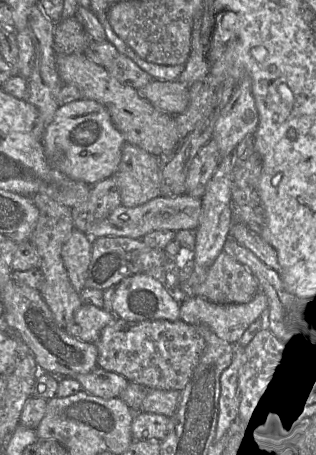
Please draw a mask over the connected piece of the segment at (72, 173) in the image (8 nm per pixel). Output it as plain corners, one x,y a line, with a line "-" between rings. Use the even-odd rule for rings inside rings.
89,99
60,105
43,134
43,146
50,163
68,178
88,185
114,174
121,161
125,142
106,108

